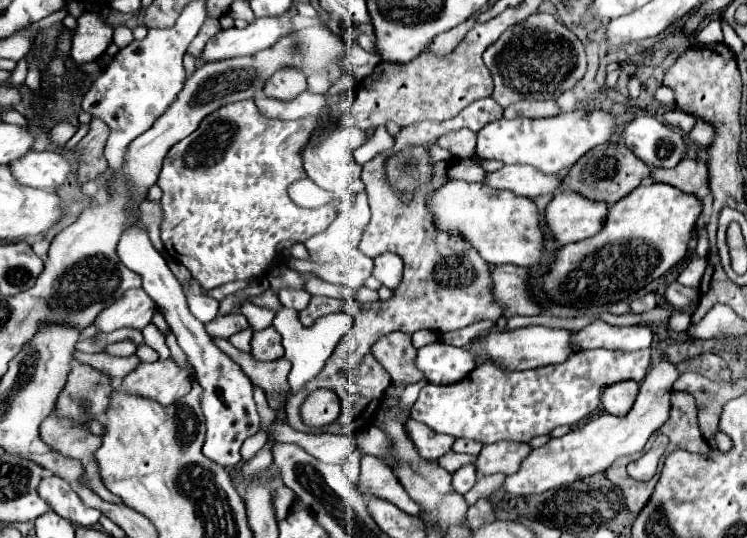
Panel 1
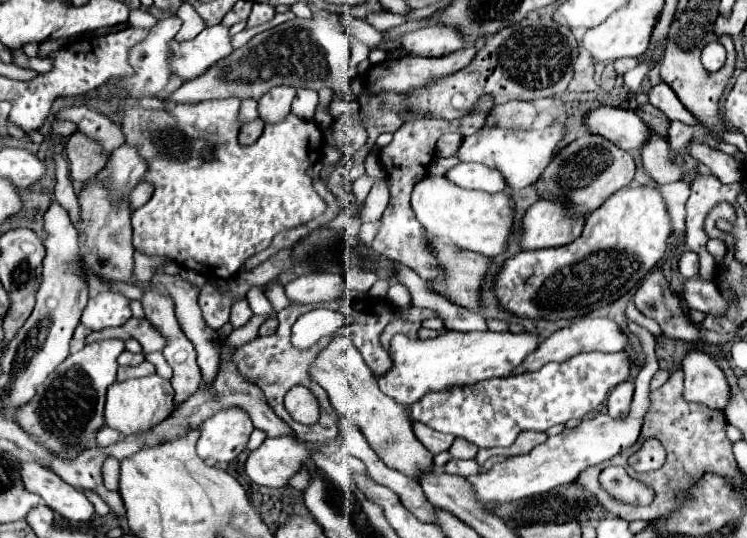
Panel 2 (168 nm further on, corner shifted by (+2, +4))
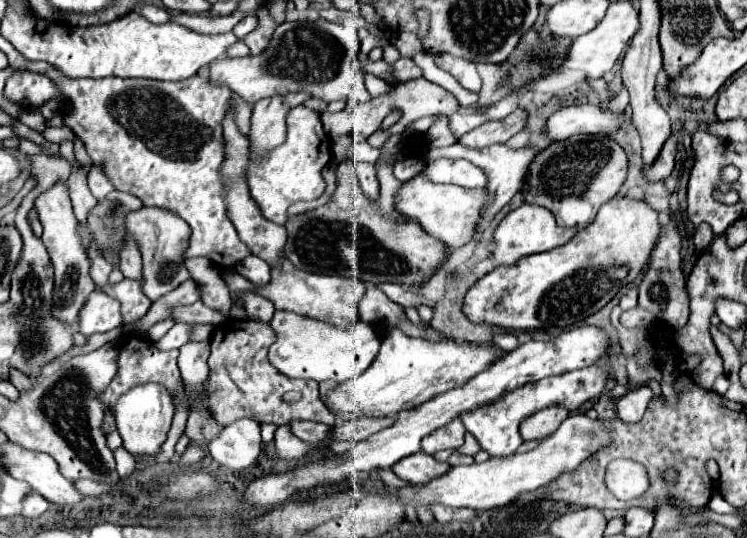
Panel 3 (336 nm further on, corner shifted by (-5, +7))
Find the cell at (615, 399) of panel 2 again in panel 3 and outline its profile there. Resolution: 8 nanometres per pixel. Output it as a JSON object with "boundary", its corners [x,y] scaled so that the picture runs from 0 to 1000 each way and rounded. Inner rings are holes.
{"boundary":[[[865,714],[846,717],[843,729],[838,736],[833,736],[833,740],[827,740],[827,747],[825,747],[827,777],[833,784],[854,784],[854,781],[859,781],[859,773],[865,766],[865,755],[870,747],[870,736],[876,736],[876,732]]]}

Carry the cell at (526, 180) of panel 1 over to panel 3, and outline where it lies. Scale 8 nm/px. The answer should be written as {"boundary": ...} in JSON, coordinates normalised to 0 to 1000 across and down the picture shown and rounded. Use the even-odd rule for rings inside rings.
{"boundary":[[[589,294],[578,305],[570,305],[568,327],[578,338],[600,338],[621,349],[651,349],[653,327],[627,297],[597,297]]]}

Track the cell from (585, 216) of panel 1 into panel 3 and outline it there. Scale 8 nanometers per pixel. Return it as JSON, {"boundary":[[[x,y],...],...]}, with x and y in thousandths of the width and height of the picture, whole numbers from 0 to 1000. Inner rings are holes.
{"boundary":[[[699,379],[688,394],[683,394],[664,424],[664,431],[661,431],[664,461],[659,468],[659,483],[664,494],[680,494],[680,491],[688,491],[699,476],[747,461],[747,457],[763,450],[768,442],[768,435],[771,435],[771,428],[766,428],[766,424],[747,424],[744,405],[739,401],[739,394],[734,394],[734,387],[718,383],[718,379]]]}

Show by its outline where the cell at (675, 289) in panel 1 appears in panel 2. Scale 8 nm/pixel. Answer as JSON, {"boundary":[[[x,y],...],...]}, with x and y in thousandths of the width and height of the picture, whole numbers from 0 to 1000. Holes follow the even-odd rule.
{"boundary":[[[936,511],[925,515],[914,530],[914,556],[922,567],[922,574],[933,574],[952,586],[971,586],[973,563],[965,556],[965,545],[954,522],[938,519]]]}

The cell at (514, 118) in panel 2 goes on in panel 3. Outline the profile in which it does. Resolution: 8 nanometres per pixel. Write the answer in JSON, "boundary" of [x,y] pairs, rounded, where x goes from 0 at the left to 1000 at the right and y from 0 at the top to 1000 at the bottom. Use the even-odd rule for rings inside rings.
{"boundary":[[[691,201],[685,212],[680,212],[672,223],[656,223],[632,245],[621,249],[616,264],[627,275],[648,275],[653,268],[667,268],[683,260],[688,249],[693,249],[707,223],[707,208],[701,201]]]}

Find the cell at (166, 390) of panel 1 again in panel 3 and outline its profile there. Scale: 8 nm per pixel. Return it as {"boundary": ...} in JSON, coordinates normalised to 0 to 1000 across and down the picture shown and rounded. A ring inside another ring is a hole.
{"boundary":[[[206,710],[185,714],[158,740],[158,747],[153,751],[153,773],[155,773],[155,796],[166,818],[166,833],[174,844],[209,844],[220,825],[230,788],[233,773],[230,736],[217,714]]]}

